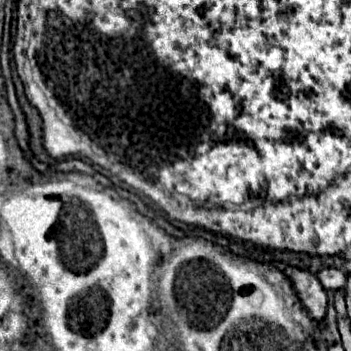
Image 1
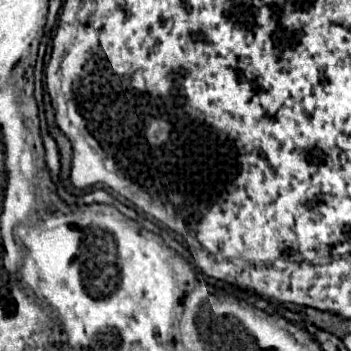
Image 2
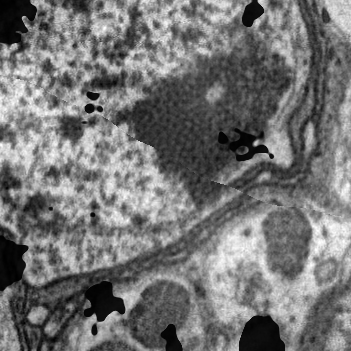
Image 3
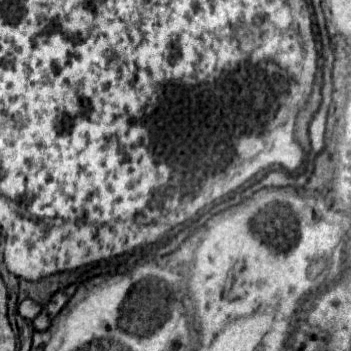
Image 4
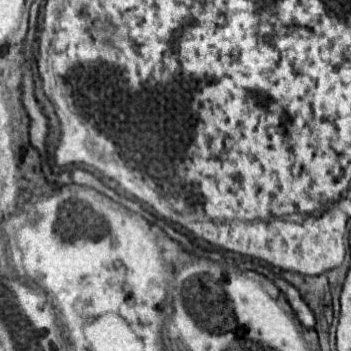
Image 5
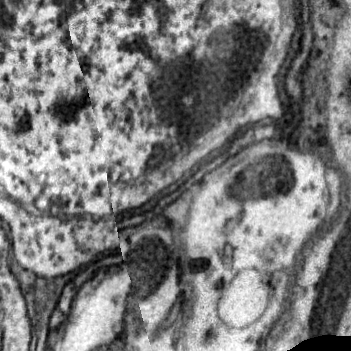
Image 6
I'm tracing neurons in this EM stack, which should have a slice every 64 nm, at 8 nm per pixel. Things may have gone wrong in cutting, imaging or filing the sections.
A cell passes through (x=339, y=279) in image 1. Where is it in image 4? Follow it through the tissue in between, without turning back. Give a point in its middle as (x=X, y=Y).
(x=29, y=310)

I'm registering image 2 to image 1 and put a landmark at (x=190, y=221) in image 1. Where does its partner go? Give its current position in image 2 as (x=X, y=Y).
(x=218, y=280)

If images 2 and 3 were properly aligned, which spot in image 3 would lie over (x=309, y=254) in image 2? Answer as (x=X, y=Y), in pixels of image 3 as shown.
(x=82, y=226)

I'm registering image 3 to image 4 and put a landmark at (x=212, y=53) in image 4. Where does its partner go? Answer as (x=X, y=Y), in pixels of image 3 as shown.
(x=203, y=50)

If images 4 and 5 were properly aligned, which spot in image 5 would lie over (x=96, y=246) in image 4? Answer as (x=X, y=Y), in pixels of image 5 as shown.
(x=254, y=246)

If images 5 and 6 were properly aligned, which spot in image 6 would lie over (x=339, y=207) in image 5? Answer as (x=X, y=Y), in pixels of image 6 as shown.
(x=14, y=214)

